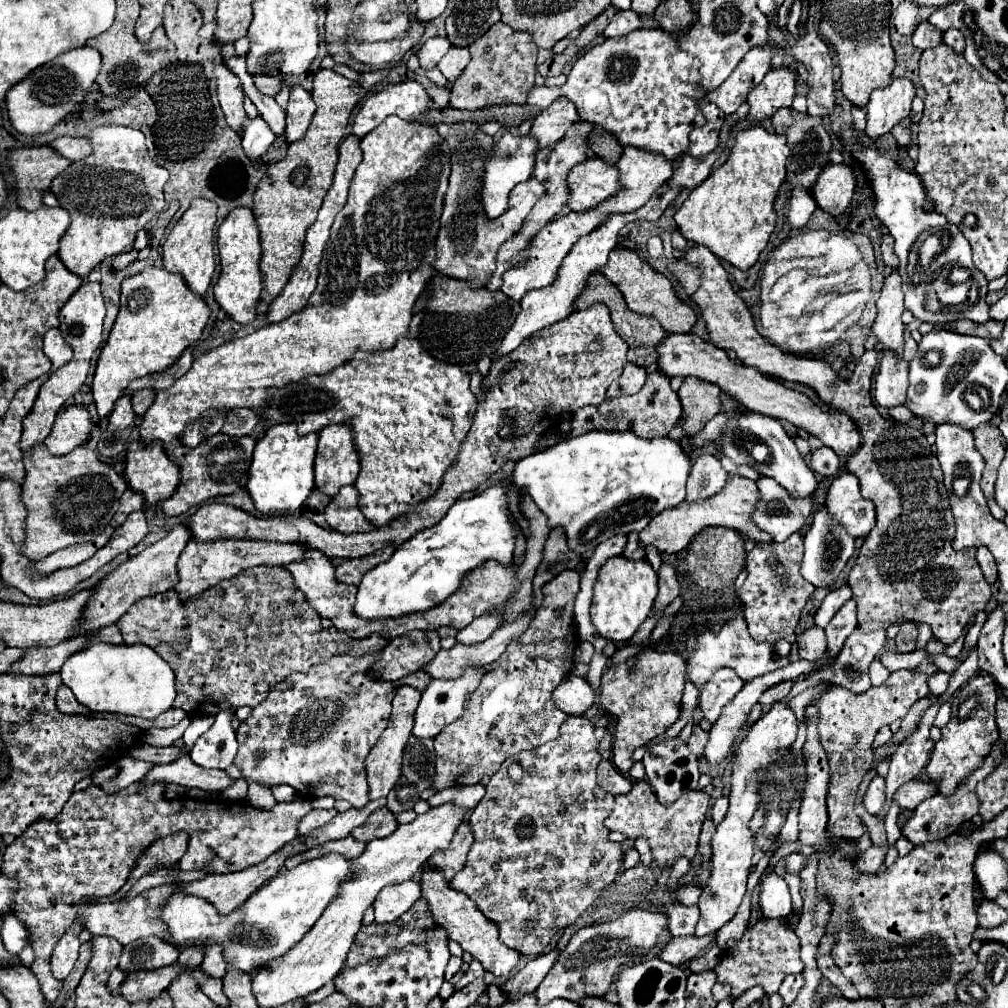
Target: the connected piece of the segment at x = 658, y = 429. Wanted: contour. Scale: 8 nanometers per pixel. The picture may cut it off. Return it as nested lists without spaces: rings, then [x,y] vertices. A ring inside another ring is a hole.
[[[656,369],[656,371],[648,373],[644,387],[636,395],[606,399],[598,407],[578,409],[570,419],[572,429],[570,429],[568,437],[584,435],[594,429],[606,429],[606,431],[630,429],[630,431],[638,433],[638,437],[662,437],[662,435],[668,435],[668,431],[678,423],[680,417],[682,417],[682,407],[680,407],[678,395],[670,389],[670,379],[664,373],[660,373],[660,369]]]

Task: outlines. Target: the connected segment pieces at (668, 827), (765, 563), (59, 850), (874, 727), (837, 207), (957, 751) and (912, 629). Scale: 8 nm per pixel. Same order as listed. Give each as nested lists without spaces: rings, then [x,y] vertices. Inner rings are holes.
[[[634,781],[634,789],[630,789],[630,793],[624,793],[622,797],[614,797],[614,799],[616,799],[616,807],[612,809],[610,817],[606,817],[606,821],[604,821],[604,825],[610,831],[624,833],[624,837],[628,841],[646,837],[650,843],[650,849],[652,849],[654,863],[658,865],[660,871],[670,871],[680,857],[690,859],[692,867],[688,869],[688,873],[684,873],[678,879],[678,883],[682,883],[682,885],[696,883],[700,887],[706,887],[706,881],[710,879],[710,869],[706,869],[704,865],[696,865],[692,859],[696,855],[700,829],[702,829],[706,811],[712,801],[712,797],[708,793],[690,791],[686,795],[682,795],[678,801],[674,801],[674,805],[662,805],[658,801],[658,797],[654,797],[654,791],[650,789],[650,785],[646,781]]]
[[[794,533],[786,543],[758,543],[746,557],[748,579],[740,589],[740,599],[746,605],[744,617],[746,617],[750,635],[758,643],[776,645],[782,639],[786,639],[788,643],[794,643],[794,629],[798,625],[800,613],[814,591],[814,585],[806,583],[806,579],[800,577],[802,547],[804,547],[802,543],[804,543],[804,537],[800,533]],[[770,557],[780,559],[778,565],[784,569],[786,583],[782,581],[782,575],[776,573],[778,565],[772,565]]]
[[[134,783],[122,789],[120,793],[108,795],[96,785],[90,785],[84,791],[72,793],[72,797],[58,813],[58,817],[54,817],[52,821],[42,819],[30,825],[30,829],[26,829],[20,837],[14,839],[12,845],[6,847],[2,873],[18,881],[18,893],[14,895],[14,915],[26,925],[30,933],[30,945],[36,955],[30,969],[38,977],[40,989],[48,1003],[52,1003],[62,989],[62,981],[54,979],[50,971],[50,955],[58,939],[64,935],[64,931],[74,923],[78,915],[78,903],[82,903],[84,899],[92,897],[98,899],[116,893],[126,883],[126,877],[134,867],[138,855],[152,841],[174,831],[186,831],[190,833],[190,845],[184,857],[178,861],[178,867],[182,871],[198,869],[206,873],[234,873],[268,859],[286,843],[294,841],[298,835],[298,821],[302,821],[302,817],[312,809],[310,799],[298,799],[294,803],[276,803],[268,811],[252,807],[250,803],[216,803],[216,801],[190,799],[190,797],[166,799],[164,787],[166,787],[164,783],[150,787],[138,787]]]
[[[906,669],[890,673],[886,683],[870,687],[866,693],[852,693],[846,687],[832,685],[818,703],[818,727],[820,745],[824,747],[830,763],[830,785],[828,785],[828,831],[836,837],[860,839],[866,833],[864,821],[856,815],[856,793],[874,763],[874,737],[882,725],[890,725],[902,719],[908,709],[922,697],[928,695],[928,675],[912,673]]]
[[[830,163],[824,173],[820,173],[818,183],[812,187],[812,197],[820,209],[838,217],[850,207],[854,189],[856,181],[852,169],[848,165]]]
[[[990,675],[972,677],[952,699],[952,717],[942,729],[942,737],[936,741],[926,773],[930,779],[940,781],[940,793],[950,795],[954,789],[978,767],[998,741],[998,727],[994,721],[994,703],[998,699],[998,687]]]
[[[904,623],[900,633],[896,635],[896,647],[902,653],[910,653],[916,645],[916,625],[914,623]]]

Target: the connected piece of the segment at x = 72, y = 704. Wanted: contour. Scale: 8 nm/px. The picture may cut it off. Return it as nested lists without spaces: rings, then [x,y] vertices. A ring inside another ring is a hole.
[[[66,685],[58,687],[56,705],[58,705],[58,711],[62,711],[62,713],[80,713],[80,715],[90,715],[90,717],[102,717],[102,713],[90,713],[90,709],[86,709],[82,703],[78,703],[74,693]]]

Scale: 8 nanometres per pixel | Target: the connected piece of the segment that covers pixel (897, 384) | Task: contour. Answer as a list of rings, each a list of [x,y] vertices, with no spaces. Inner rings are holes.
[[[884,353],[878,375],[874,379],[876,403],[884,409],[906,405],[906,389],[908,389],[908,365],[902,359],[896,359],[896,355]]]

